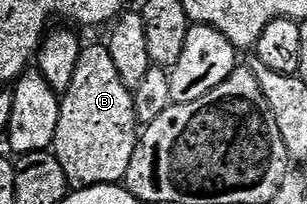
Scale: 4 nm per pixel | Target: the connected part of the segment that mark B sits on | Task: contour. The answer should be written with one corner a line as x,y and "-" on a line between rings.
82,46
71,89
59,99
59,125
51,148
70,184
78,188
98,187
124,180
139,138
133,97
134,92
121,80
115,61
111,61
108,46

